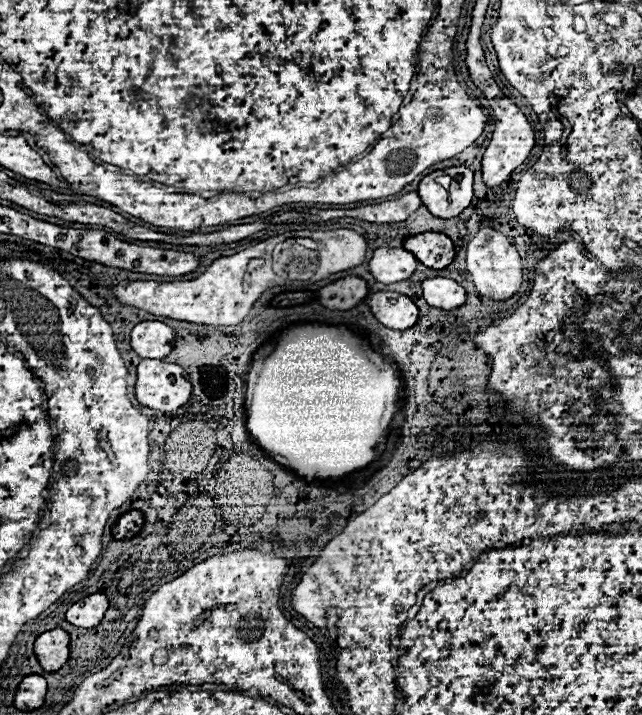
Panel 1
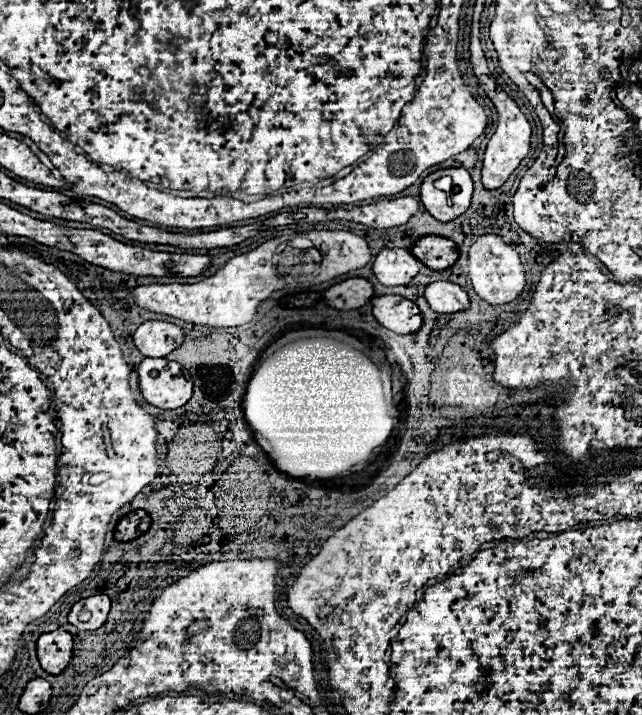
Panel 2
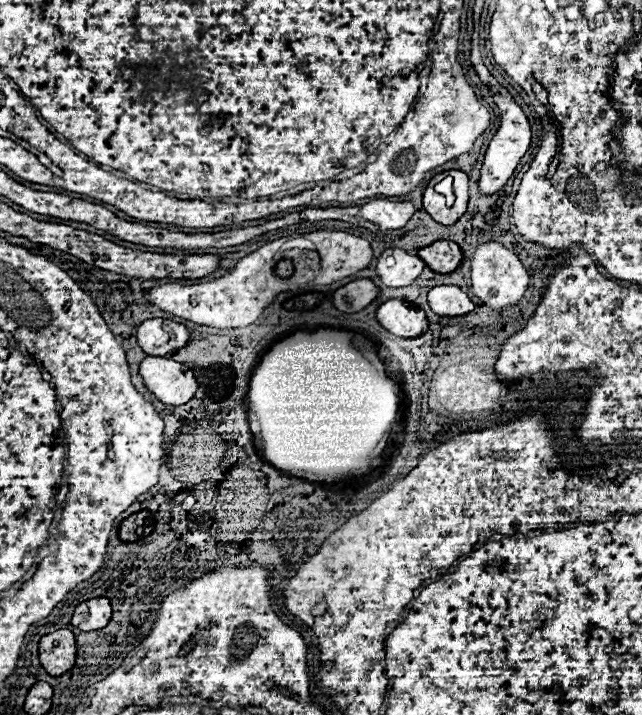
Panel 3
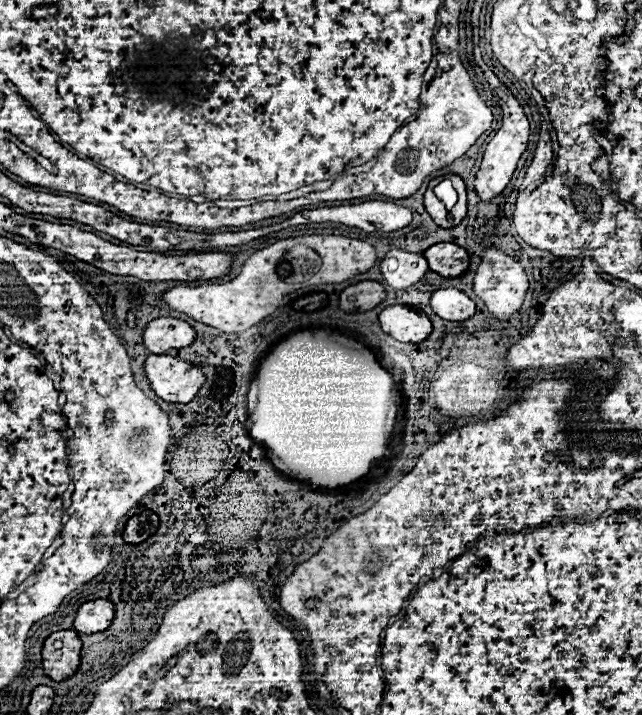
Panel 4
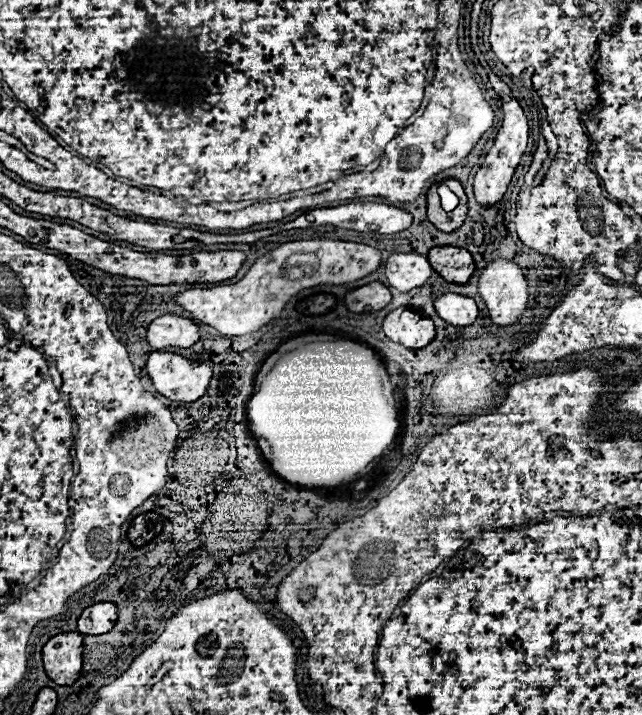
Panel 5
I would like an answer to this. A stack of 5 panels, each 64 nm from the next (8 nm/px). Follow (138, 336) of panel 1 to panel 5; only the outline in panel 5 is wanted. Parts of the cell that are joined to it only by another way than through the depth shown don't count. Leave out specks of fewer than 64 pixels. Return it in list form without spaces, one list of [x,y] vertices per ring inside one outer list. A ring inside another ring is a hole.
[[[164,314],[158,316],[148,328],[148,342],[154,350],[164,350],[166,346],[190,348],[200,340],[198,326],[182,316]]]

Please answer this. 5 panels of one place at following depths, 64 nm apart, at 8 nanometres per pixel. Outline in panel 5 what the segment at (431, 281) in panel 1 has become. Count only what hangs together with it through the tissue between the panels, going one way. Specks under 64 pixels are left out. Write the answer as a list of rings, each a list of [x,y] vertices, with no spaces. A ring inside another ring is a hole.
[[[444,294],[434,302],[434,306],[440,318],[450,326],[470,326],[478,316],[476,302],[468,296]]]

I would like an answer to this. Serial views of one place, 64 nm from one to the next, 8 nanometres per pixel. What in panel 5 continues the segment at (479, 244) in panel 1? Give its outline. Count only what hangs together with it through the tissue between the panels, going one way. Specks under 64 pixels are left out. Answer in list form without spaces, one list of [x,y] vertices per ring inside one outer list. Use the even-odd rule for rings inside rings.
[[[502,258],[490,262],[482,270],[478,288],[494,324],[506,328],[522,318],[528,302],[528,284],[514,262]]]

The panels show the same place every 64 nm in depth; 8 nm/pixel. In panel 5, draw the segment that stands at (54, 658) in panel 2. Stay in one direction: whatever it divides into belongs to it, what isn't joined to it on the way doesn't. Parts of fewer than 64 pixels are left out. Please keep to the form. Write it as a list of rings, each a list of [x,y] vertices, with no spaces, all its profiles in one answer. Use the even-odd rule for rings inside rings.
[[[80,632],[58,634],[44,646],[46,674],[58,686],[70,686],[82,672],[82,636]]]

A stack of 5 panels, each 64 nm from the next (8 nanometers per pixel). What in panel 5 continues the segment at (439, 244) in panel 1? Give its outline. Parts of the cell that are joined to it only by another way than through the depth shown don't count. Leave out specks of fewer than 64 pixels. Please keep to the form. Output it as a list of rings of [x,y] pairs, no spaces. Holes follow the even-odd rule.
[[[432,248],[432,252],[428,252],[428,260],[440,276],[462,286],[468,284],[476,270],[472,254],[464,252],[464,248]]]

